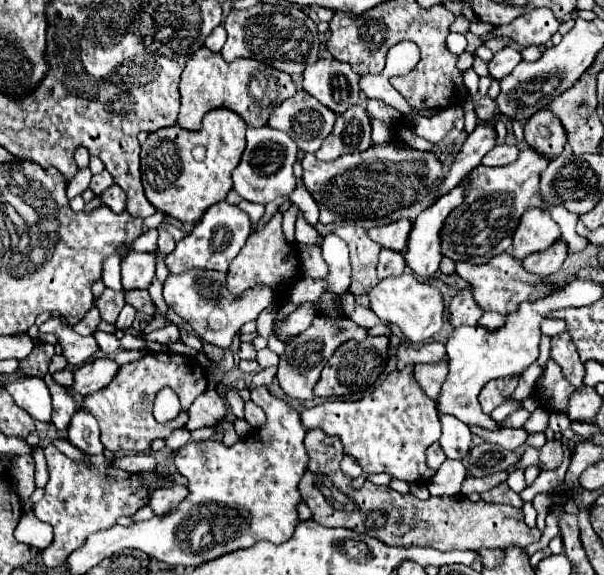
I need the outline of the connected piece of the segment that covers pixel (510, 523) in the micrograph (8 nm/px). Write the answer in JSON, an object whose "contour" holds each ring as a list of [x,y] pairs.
{"contour":[[[306,430],[304,446],[310,456],[310,464],[306,474],[300,480],[300,494],[302,500],[310,506],[314,520],[326,528],[350,528],[362,534],[370,534],[372,538],[378,538],[380,542],[388,546],[430,546],[436,550],[478,550],[478,548],[506,548],[506,546],[528,546],[532,542],[538,542],[542,532],[534,526],[528,528],[524,522],[524,512],[522,508],[508,506],[508,504],[488,504],[488,502],[470,502],[466,496],[456,494],[456,496],[438,496],[438,498],[428,498],[428,500],[418,500],[412,494],[400,494],[394,492],[388,486],[372,486],[366,482],[362,488],[354,490],[350,486],[352,478],[346,476],[340,470],[340,460],[342,460],[342,444],[336,436],[328,436],[322,430]]]}

